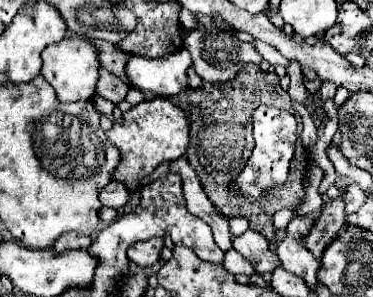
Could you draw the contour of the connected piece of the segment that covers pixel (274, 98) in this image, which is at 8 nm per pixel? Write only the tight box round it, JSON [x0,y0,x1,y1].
[170,63,296,239]

